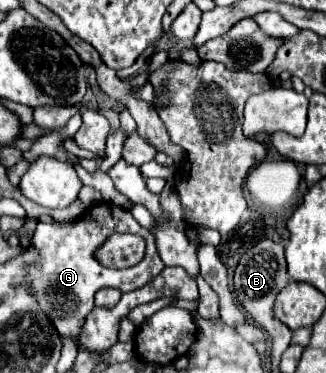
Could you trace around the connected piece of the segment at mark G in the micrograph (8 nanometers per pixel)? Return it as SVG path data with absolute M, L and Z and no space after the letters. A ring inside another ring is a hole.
M94 205L92 215L86 213L84 217L74 221L74 227L58 227L52 223L37 223L32 245L40 251L40 263L32 267L30 279L32 279L32 293L36 293L36 299L42 307L42 311L50 317L50 321L56 325L58 333L62 337L72 335L74 341L80 333L80 325L84 325L84 317L94 307L94 293L104 287L116 287L120 291L134 291L144 287L152 277L156 277L166 265L162 263L154 237L148 229L144 229L130 211L124 211L116 205ZM114 233L132 233L140 235L146 241L146 255L140 265L132 265L126 269L112 269L102 265L96 259L96 251L104 245L104 241Z

